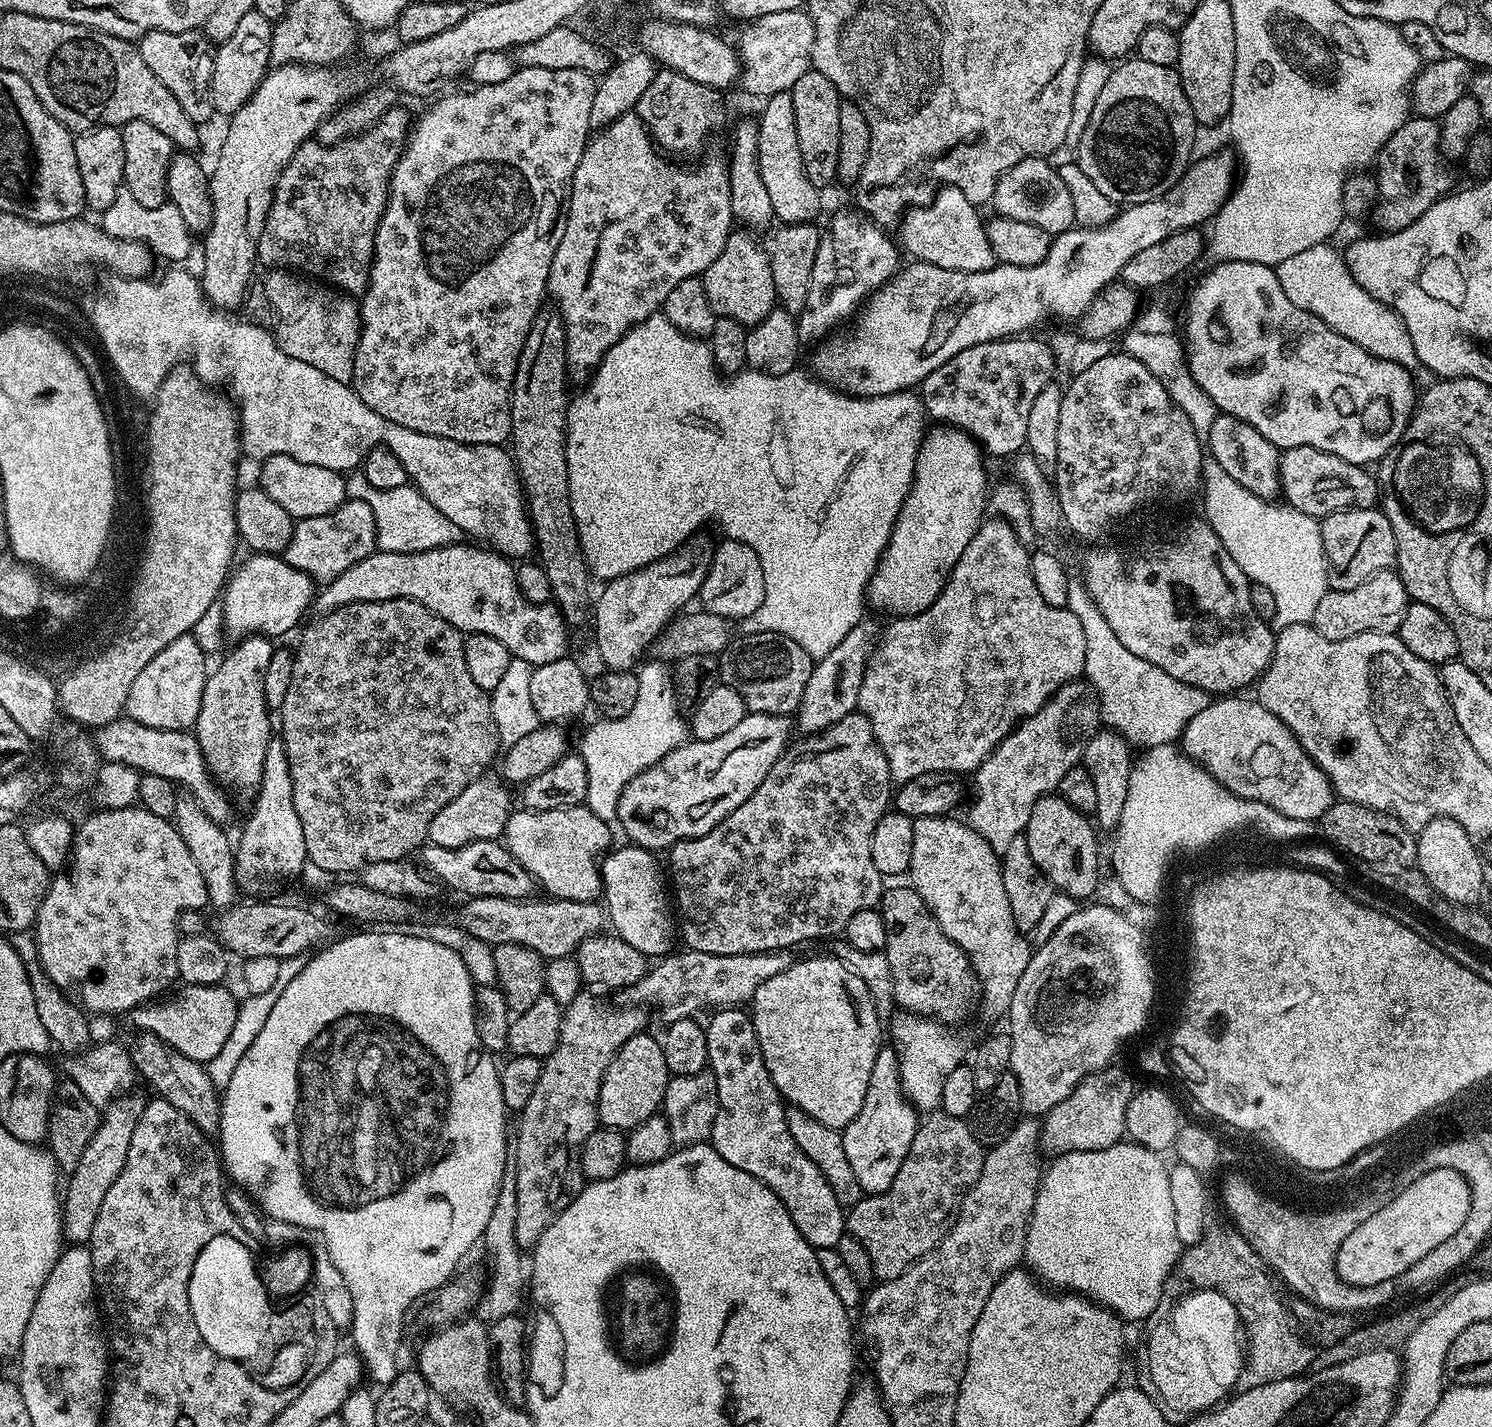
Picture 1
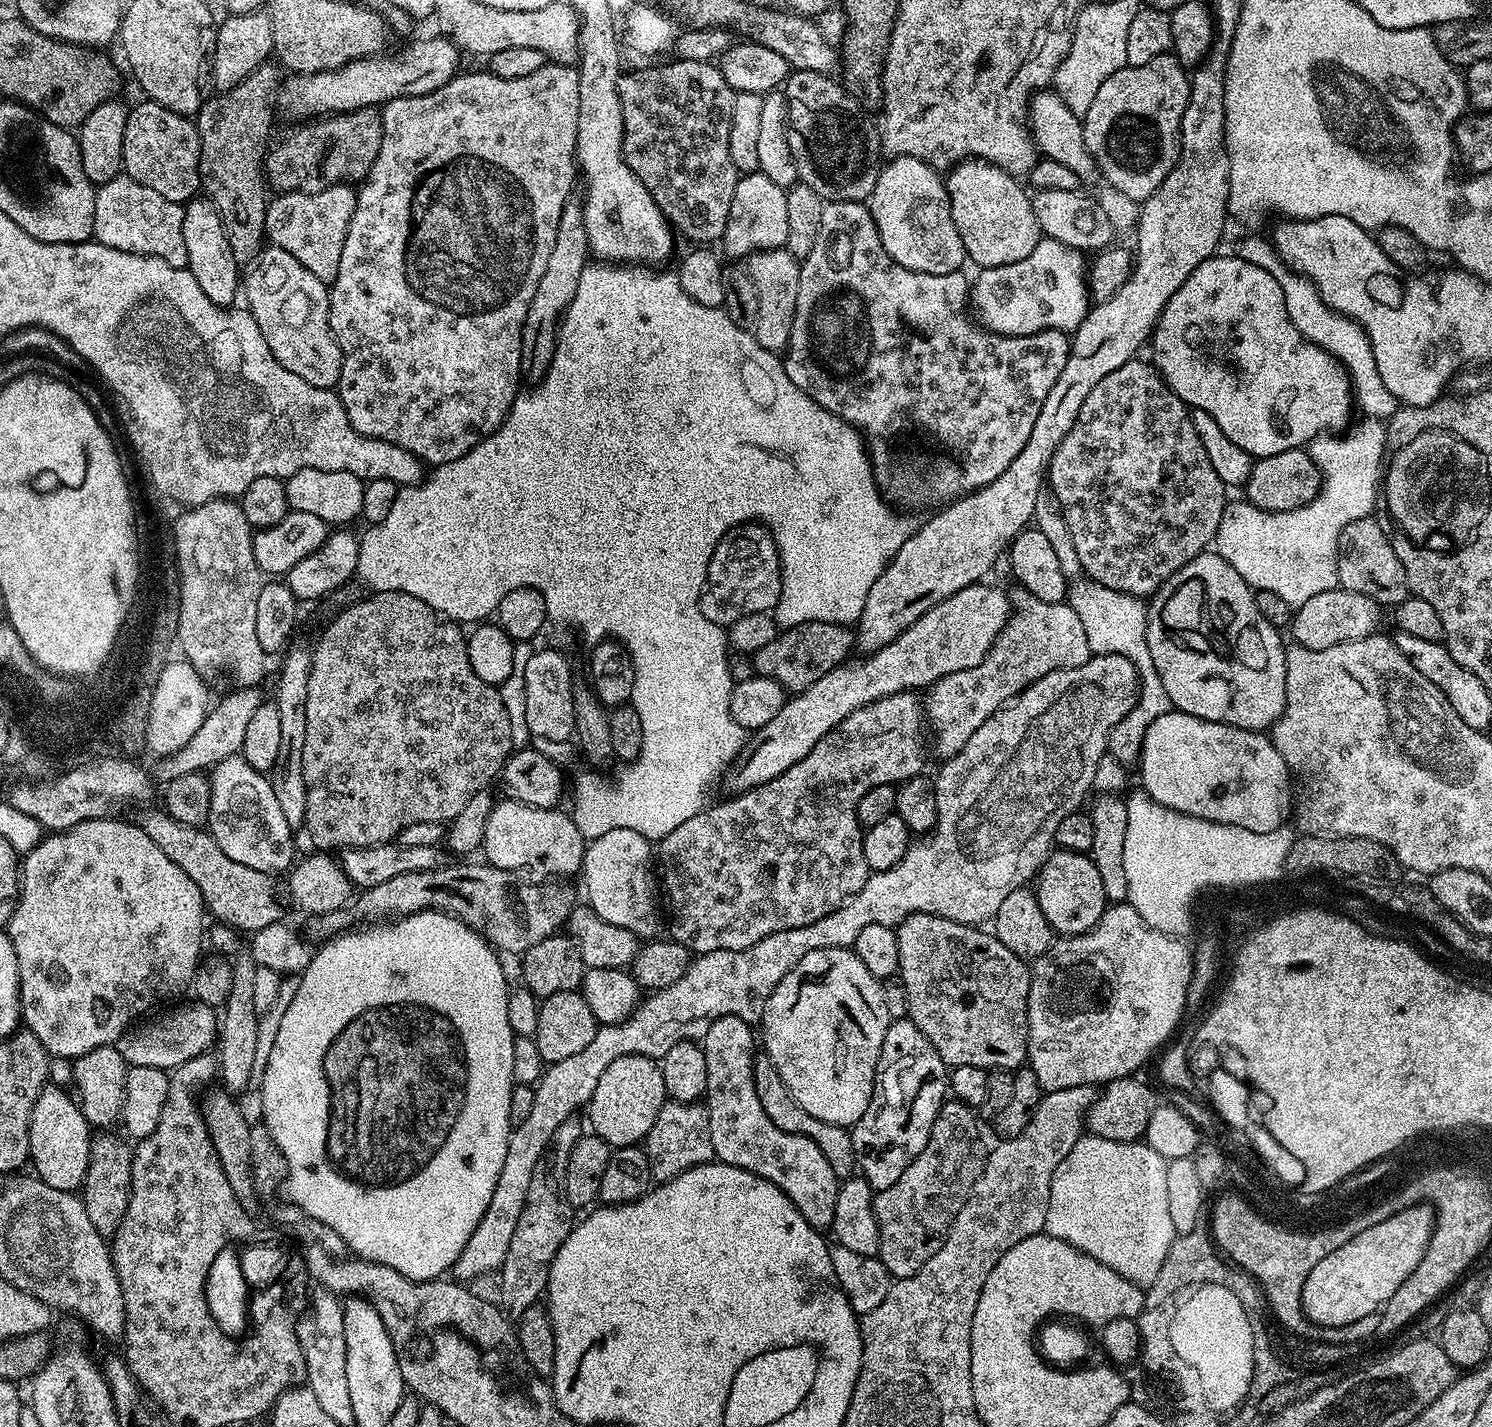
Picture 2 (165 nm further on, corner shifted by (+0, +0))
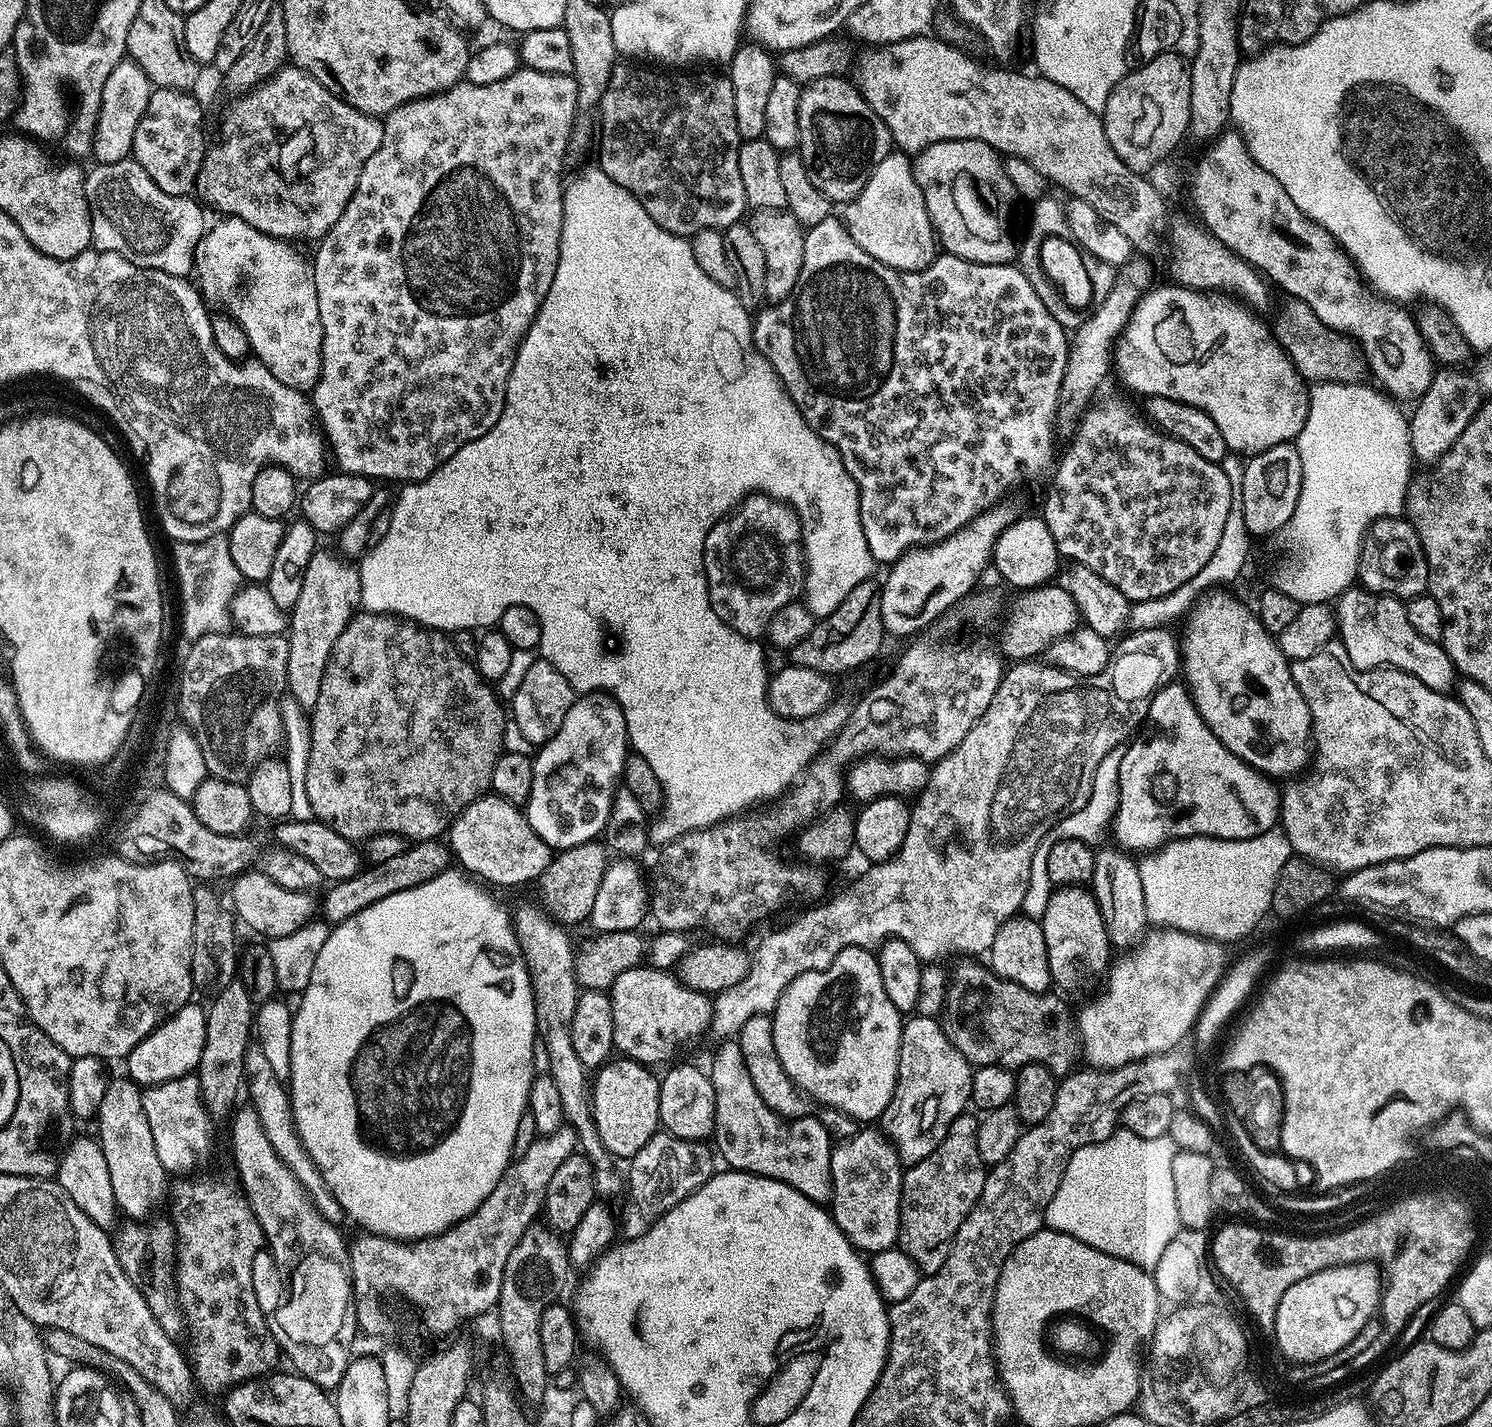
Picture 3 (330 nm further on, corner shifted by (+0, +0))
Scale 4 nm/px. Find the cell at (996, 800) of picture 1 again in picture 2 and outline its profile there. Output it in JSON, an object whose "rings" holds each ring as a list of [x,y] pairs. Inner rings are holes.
{"rings":[[[1096,654],[1082,666],[1054,670],[1038,678],[1030,687],[1023,688],[1013,700],[990,714],[990,718],[986,718],[986,722],[982,722],[982,726],[970,734],[966,746],[941,763],[944,765],[940,773],[934,776],[936,824],[931,832],[917,839],[920,840],[917,844],[916,841],[909,843],[898,866],[872,872],[866,886],[862,886],[858,894],[810,926],[778,930],[778,934],[770,934],[754,947],[741,952],[714,950],[699,953],[689,963],[682,978],[671,986],[649,993],[622,1023],[601,1025],[584,1050],[572,1058],[562,1058],[562,1062],[547,1065],[540,1081],[534,1086],[534,1106],[526,1122],[515,1125],[508,1134],[506,1162],[502,1162],[498,1186],[494,1186],[486,1214],[482,1214],[474,1234],[470,1234],[462,1254],[456,1259],[455,1279],[469,1282],[500,1269],[506,1258],[506,1250],[510,1250],[510,1238],[514,1238],[514,1226],[518,1226],[518,1218],[522,1218],[522,1206],[526,1206],[534,1166],[545,1159],[554,1130],[558,1130],[562,1122],[573,1119],[576,1111],[579,1108],[581,1111],[587,1105],[588,1099],[594,1094],[594,1086],[598,1086],[598,1078],[602,1078],[602,1070],[606,1070],[614,1058],[642,1056],[659,1060],[678,1041],[703,1041],[706,1030],[710,1030],[710,1026],[723,1016],[737,1016],[747,1024],[755,1025],[764,1013],[764,1003],[770,998],[772,988],[778,986],[778,982],[782,982],[782,978],[786,978],[786,974],[790,974],[790,970],[794,970],[794,966],[798,966],[798,962],[802,962],[810,950],[852,948],[858,938],[858,930],[866,926],[877,924],[895,928],[915,912],[934,914],[973,926],[983,925],[983,920],[991,921],[998,906],[1002,906],[1002,901],[1009,894],[1014,894],[1014,890],[1025,887],[1039,873],[1044,859],[1053,851],[1058,822],[1062,822],[1066,814],[1077,811],[1084,799],[1089,799],[1088,791],[1093,791],[1099,760],[1108,751],[1110,730],[1114,730],[1114,726],[1118,726],[1118,722],[1130,714],[1136,704],[1139,687],[1140,677],[1136,674],[1136,668],[1118,654]]]}

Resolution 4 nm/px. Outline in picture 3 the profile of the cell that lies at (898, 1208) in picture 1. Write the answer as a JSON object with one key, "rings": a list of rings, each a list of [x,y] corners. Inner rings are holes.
{"rings":[[[960,1116],[946,1130],[946,1138],[922,1162],[907,1165],[900,1187],[900,1238],[898,1246],[916,1263],[924,1276],[942,1270],[948,1246],[958,1234],[962,1222],[974,1210],[988,1177],[982,1154],[978,1154],[979,1119]]]}

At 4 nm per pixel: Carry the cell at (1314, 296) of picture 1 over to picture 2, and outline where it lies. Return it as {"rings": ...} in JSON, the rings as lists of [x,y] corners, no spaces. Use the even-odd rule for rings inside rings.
{"rings":[[[1244,236],[1233,248],[1231,255],[1249,260],[1254,266],[1262,266],[1282,286],[1282,294],[1286,302],[1286,310],[1290,322],[1307,340],[1312,340],[1320,348],[1325,348],[1331,356],[1335,356],[1344,369],[1348,372],[1348,378],[1352,382],[1355,403],[1364,411],[1368,418],[1390,418],[1396,412],[1398,401],[1390,390],[1382,382],[1378,374],[1378,366],[1374,362],[1374,350],[1368,341],[1368,335],[1363,328],[1352,319],[1351,316],[1343,316],[1341,312],[1331,308],[1320,297],[1320,291],[1312,285],[1311,280],[1299,271],[1293,270],[1276,251],[1271,239],[1263,240],[1260,236]]]}

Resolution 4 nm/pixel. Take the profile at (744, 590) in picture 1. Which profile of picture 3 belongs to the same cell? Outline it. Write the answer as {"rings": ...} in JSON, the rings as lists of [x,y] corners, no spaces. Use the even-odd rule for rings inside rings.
{"rings":[[[753,494],[746,497],[731,514],[706,534],[704,573],[708,579],[708,597],[714,614],[738,634],[760,638],[768,631],[770,618],[782,606],[793,603],[804,587],[804,545],[800,539],[800,519],[788,505],[769,496]]]}

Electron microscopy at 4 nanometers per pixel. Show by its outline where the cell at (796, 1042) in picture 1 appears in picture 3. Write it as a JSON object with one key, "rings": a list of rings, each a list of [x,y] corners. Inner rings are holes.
{"rings":[[[844,948],[830,966],[794,978],[786,990],[782,990],[776,1009],[770,1015],[778,1062],[782,1062],[782,1070],[786,1070],[801,1092],[811,1096],[817,1104],[836,1108],[861,1122],[879,1121],[896,1085],[902,1014],[886,995],[878,962],[869,949]]]}

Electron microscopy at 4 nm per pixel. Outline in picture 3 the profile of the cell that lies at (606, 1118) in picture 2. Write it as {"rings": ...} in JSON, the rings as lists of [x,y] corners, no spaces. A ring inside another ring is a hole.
{"rings":[[[612,1058],[595,1073],[594,1079],[591,1081],[590,1107],[598,1130],[598,1138],[604,1149],[614,1158],[620,1158],[620,1156],[631,1158],[634,1154],[638,1154],[638,1150],[642,1150],[642,1146],[646,1146],[646,1142],[650,1142],[650,1138],[656,1135],[661,1127],[660,1111],[658,1110],[660,1081],[657,1073],[652,1072],[655,1071],[649,1065],[640,1064],[637,1060]]]}

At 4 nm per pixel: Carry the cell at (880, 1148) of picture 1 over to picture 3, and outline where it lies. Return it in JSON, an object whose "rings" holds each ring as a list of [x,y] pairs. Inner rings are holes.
{"rings":[[[912,1014],[903,1021],[894,1094],[878,1121],[879,1131],[896,1149],[901,1165],[922,1162],[946,1138],[952,1123],[965,1115],[972,1098],[973,1071],[973,1065],[946,1038],[937,1017]]]}

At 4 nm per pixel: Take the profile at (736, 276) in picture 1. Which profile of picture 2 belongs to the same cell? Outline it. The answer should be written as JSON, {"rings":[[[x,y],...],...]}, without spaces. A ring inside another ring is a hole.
{"rings":[[[759,170],[741,175],[734,186],[734,198],[730,205],[729,220],[722,237],[722,245],[732,256],[751,257],[761,248],[780,248],[788,243],[786,202],[788,193],[776,182],[770,182]]]}

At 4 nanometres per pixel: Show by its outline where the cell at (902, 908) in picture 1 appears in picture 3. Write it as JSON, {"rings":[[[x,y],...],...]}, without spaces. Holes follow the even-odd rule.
{"rings":[[[964,958],[946,984],[942,1023],[946,1038],[973,1066],[997,1064],[1018,1069],[1027,1064],[1046,1066],[1058,1078],[1073,1071],[1078,1064],[1078,1033],[1055,991],[1035,992],[1003,980],[991,967]]]}

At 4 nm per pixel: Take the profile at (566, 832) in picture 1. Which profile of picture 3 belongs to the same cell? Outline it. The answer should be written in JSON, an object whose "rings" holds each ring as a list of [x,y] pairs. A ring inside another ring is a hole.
{"rings":[[[495,794],[479,796],[474,803],[466,806],[466,810],[448,829],[446,840],[465,873],[481,881],[489,880],[492,884],[539,881],[548,863],[554,859],[553,849],[534,832],[527,815],[517,805]]]}

